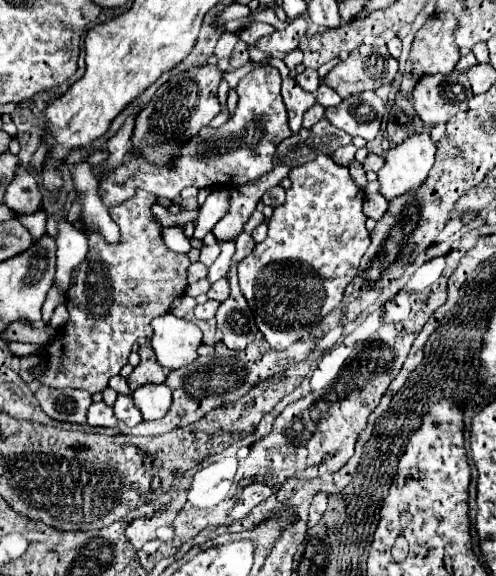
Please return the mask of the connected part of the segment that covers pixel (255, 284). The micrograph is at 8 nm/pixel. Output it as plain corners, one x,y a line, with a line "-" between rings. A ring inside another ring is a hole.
316,156
312,162
292,168
288,178
292,186
286,190
286,202
274,208
270,216
266,240
256,244
238,264
240,290
256,316
264,340
274,350
286,350
290,344
310,336
312,328
340,304
344,288
356,276
360,258
370,244
370,234
364,226
366,214
362,212
364,192
352,182
346,166
336,164
330,156

